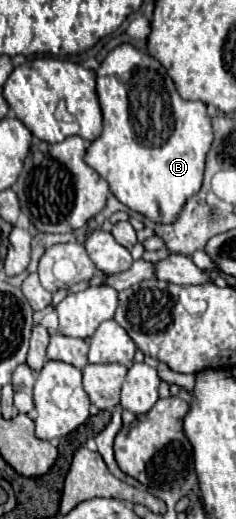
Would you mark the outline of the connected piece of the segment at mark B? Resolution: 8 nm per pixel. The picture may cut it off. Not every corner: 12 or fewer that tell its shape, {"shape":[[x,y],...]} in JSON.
{"shape":[[132,44],[96,70],[84,162],[172,222],[202,186],[206,104]]}

